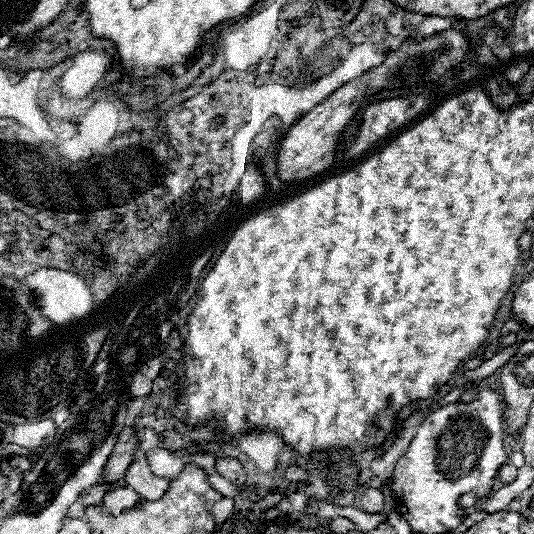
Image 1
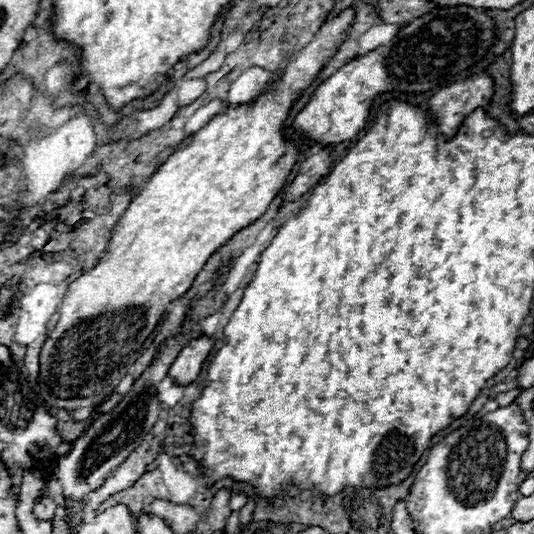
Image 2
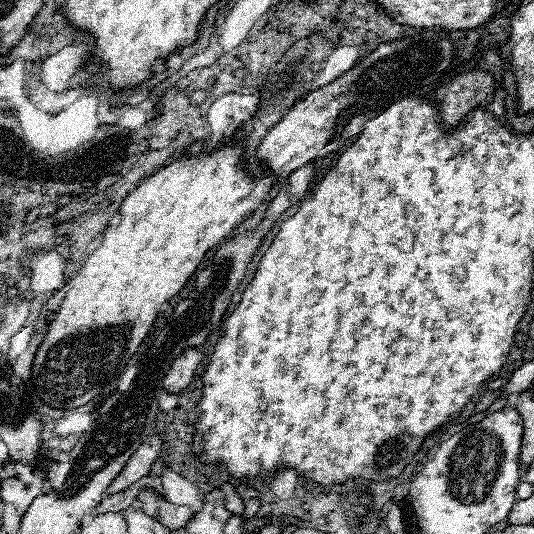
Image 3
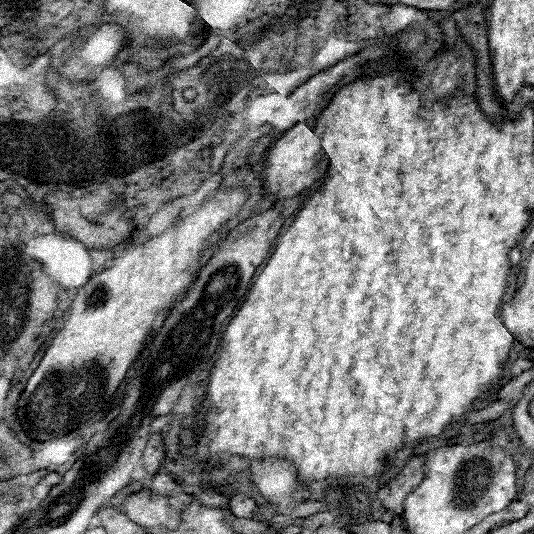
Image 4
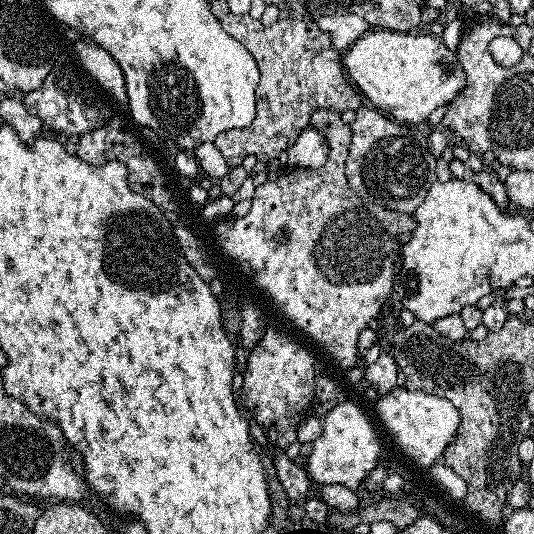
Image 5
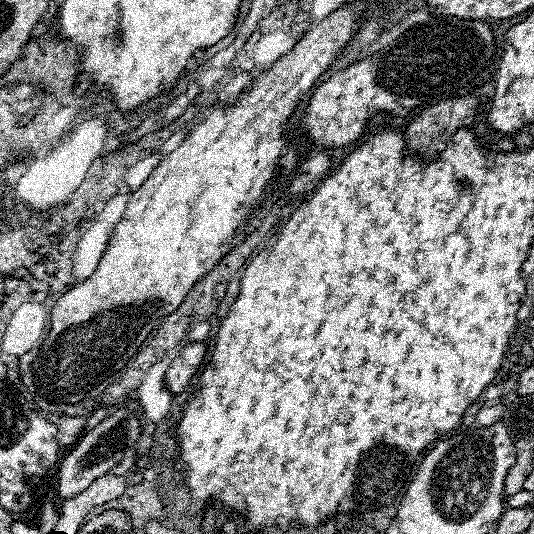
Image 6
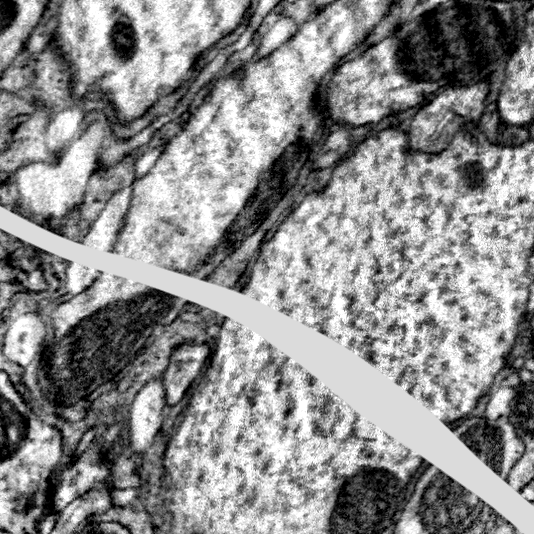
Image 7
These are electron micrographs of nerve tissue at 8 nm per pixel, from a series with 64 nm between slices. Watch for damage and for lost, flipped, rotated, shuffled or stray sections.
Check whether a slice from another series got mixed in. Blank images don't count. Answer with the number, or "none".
5

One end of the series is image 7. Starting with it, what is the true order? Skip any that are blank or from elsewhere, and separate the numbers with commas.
7, 6, 2, 3, 1, 4

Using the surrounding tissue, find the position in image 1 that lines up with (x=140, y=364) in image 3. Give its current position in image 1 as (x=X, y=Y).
(x=108, y=363)

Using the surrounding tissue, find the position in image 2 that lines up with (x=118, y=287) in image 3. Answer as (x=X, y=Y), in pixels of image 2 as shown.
(x=120, y=283)

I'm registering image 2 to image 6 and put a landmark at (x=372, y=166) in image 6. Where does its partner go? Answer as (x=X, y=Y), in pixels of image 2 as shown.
(x=386, y=154)

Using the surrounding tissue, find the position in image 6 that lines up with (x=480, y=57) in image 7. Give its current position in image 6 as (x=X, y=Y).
(x=469, y=76)

